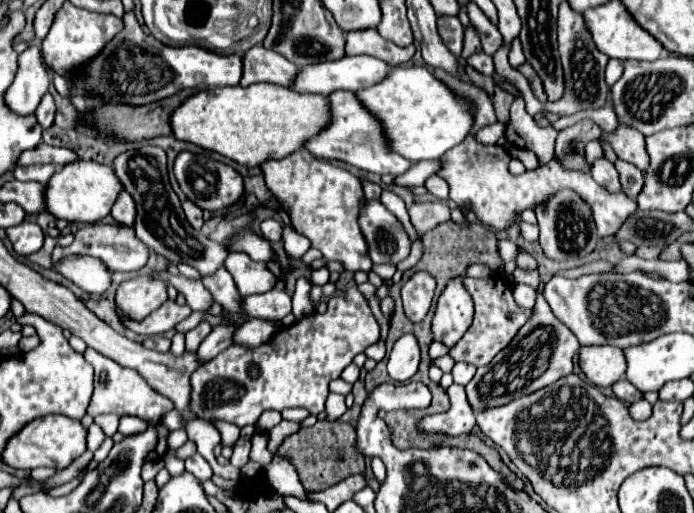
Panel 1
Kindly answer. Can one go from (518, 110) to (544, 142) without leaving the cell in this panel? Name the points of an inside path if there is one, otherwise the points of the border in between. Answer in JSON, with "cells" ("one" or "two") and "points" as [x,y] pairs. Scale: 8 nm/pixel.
{"cells":"one","points":[[526,128]]}

